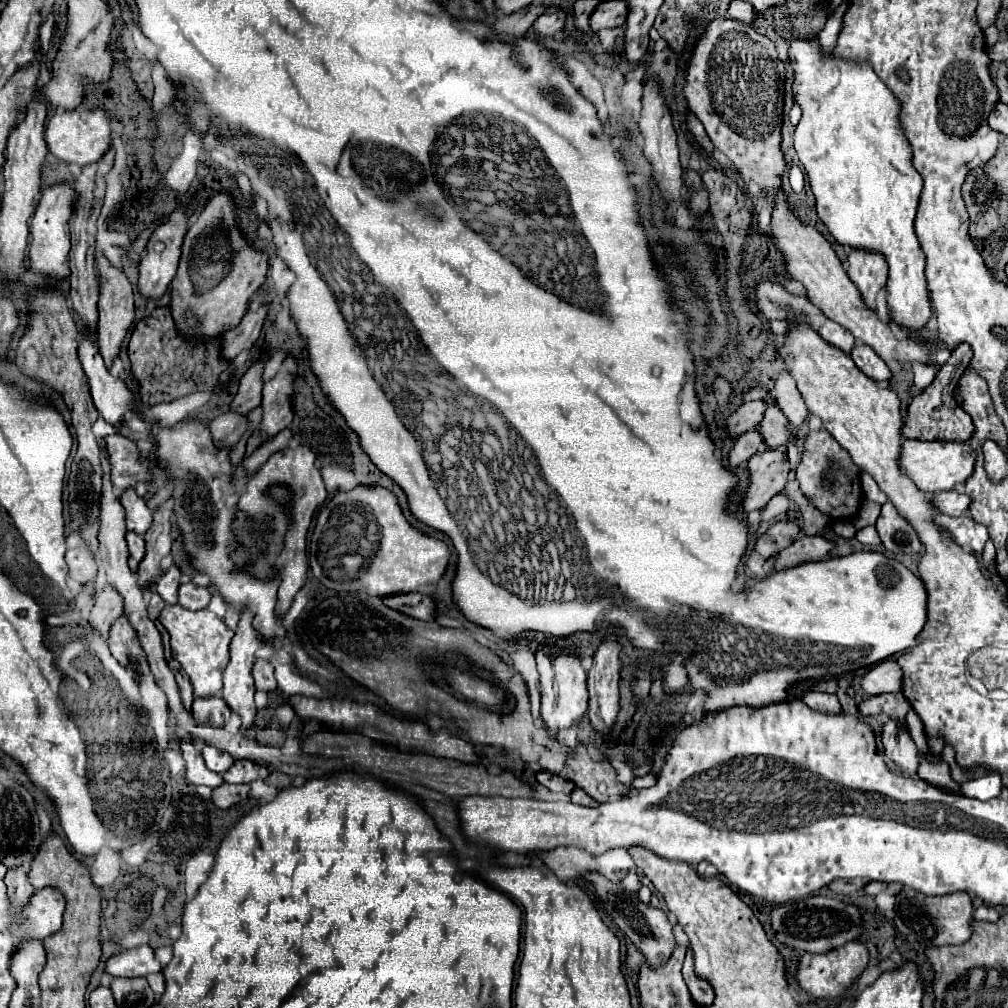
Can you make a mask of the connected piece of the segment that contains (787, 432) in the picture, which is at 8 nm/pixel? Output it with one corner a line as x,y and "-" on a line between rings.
766,397
764,403
766,403
764,417
756,425
756,431
764,439
764,445
768,449
790,447
796,441
796,431
792,429
790,419
784,415
784,411
778,407
778,403
772,397

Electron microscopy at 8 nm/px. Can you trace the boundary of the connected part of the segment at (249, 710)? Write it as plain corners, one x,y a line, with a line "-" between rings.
242,609
240,613
240,623
238,623
238,629
234,633
234,639
232,639
232,645
230,645
230,663
228,667
224,669
222,677
224,677
224,689
222,689
222,699
226,701
226,705
240,715
242,719
242,729
244,727
250,727
254,717
256,717
256,705
254,705
254,681
252,681
252,675
250,675
250,669
252,669
252,663
254,663
254,651
262,645
258,639
260,635
252,629
252,613
248,609

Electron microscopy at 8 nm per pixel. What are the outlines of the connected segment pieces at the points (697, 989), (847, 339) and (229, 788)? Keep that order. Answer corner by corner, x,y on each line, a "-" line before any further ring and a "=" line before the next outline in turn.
688,947
688,951
686,951
686,961
684,961
682,973
684,973
684,981
686,981
686,985
688,985
694,1001
708,1007
708,1005
714,1001
714,991
712,991
712,987
710,987
704,979
696,977
696,973
694,973
693,952
690,951
690,947
=
826,319
826,321
822,323
822,327
818,329
818,333
820,333
822,339
826,339
828,343
840,347
840,349
846,351
846,353
850,353
850,349
852,349
854,343
856,343
856,339
854,339
846,329
842,329
842,325
838,325
838,323
830,321
830,319
=
224,783
212,791
212,801
218,809
230,809
232,805
248,799
248,791
250,791
250,785

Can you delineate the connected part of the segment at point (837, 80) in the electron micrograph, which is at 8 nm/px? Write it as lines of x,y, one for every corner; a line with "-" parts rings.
790,41
790,59
794,67
794,99
802,107
802,119
794,135
794,149
808,173
808,181
816,199
816,213
838,245
866,251
848,253
848,277
858,287
866,307
872,311
876,309
876,295
886,283
890,321
908,331
920,331
932,317
926,255
922,253
914,233
922,177
912,167
910,145
902,137
898,125
898,101
870,69
870,65
854,65
850,61
832,59
830,55
820,57
820,47
816,41

